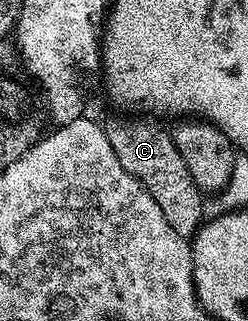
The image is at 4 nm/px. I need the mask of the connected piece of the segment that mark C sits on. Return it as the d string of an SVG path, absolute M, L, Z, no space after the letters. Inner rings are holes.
M137 119L141 120L104 121L103 127L107 134L107 142L111 142L111 150L115 150L115 158L119 158L119 166L123 166L123 170L127 170L127 174L131 174L131 178L139 181L143 190L147 190L147 194L151 194L151 198L155 198L155 206L159 206L159 210L163 210L163 218L167 218L171 230L175 230L175 234L191 238L203 223L201 214L203 193L200 188L195 186L195 182L187 170L187 162L183 162L183 154L179 154L179 150L175 150L172 135L166 129L164 132L159 125L152 124L152 122L157 123L152 119Z

